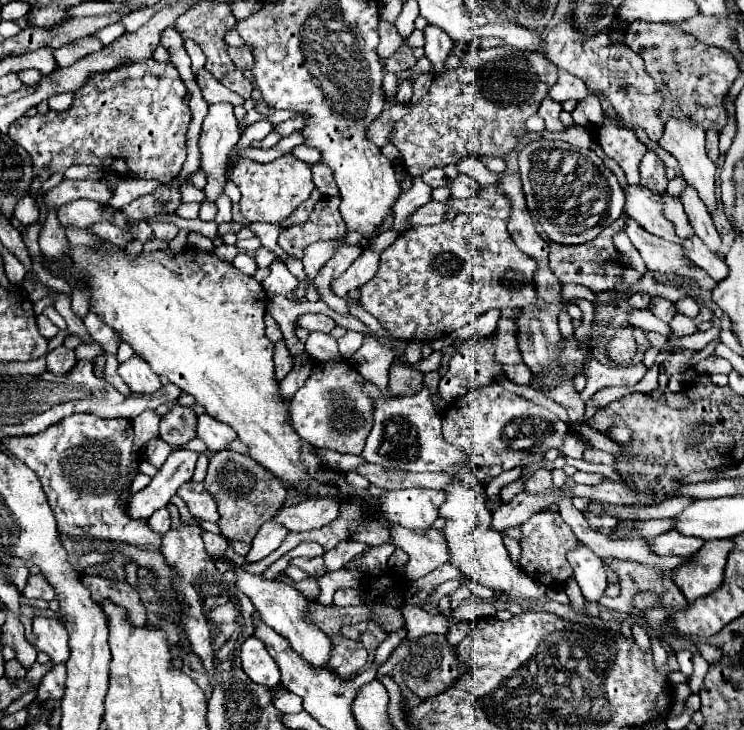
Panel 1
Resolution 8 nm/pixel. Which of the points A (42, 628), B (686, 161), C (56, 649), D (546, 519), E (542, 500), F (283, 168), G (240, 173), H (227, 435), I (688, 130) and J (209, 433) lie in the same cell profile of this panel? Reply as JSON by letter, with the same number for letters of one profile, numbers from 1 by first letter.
{"A":1,"B":2,"C":1,"D":3,"E":4,"F":5,"G":5,"H":6,"I":2,"J":6}

